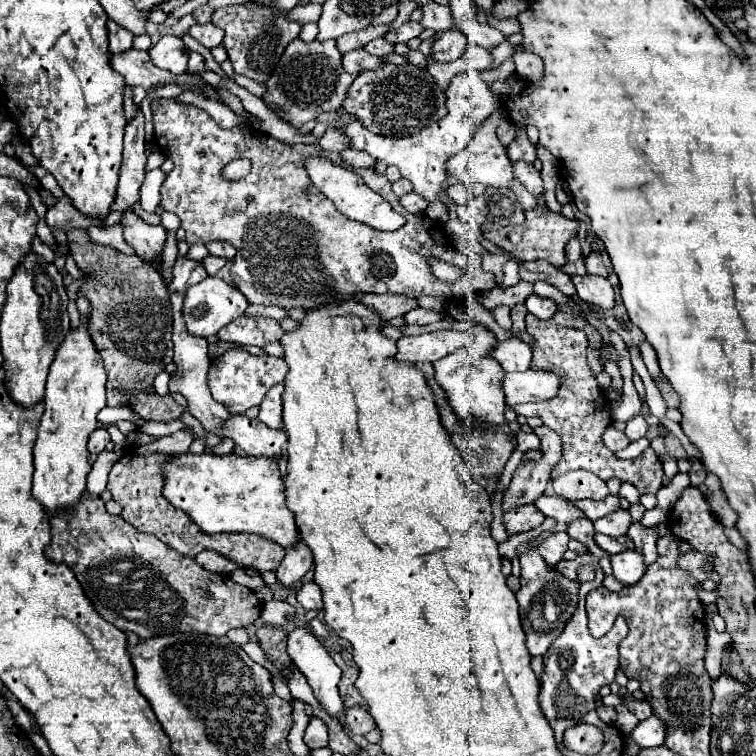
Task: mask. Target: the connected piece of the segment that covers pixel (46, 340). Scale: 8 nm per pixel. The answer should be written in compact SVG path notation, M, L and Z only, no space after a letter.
M31 251L7 285L7 303L1 317L5 389L9 397L25 409L43 401L49 365L53 363L57 347L69 331L67 303L69 299L65 293L63 277L57 267Z

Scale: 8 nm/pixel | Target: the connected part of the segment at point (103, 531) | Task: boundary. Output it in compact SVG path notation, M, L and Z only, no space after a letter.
M89 491L83 493L75 509L71 509L69 513L59 513L59 517L51 519L49 523L53 523L53 539L45 549L45 557L53 563L69 565L75 571L75 577L79 579L85 595L95 605L97 613L121 631L131 631L141 639L161 637L169 633L203 633L223 637L231 627L247 627L259 617L261 603L251 589L231 581L227 575L209 573L207 569L199 567L195 559L175 553L175 549L163 545L163 541L159 541L157 537L141 533L123 517L107 513L105 503Z

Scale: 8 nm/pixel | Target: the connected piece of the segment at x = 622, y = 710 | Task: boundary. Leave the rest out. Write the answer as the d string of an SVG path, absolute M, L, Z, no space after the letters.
M621 703L621 705L617 705L615 707L615 711L617 711L617 721L615 721L615 727L617 729L621 729L623 733L629 733L637 723L639 723L639 719Z

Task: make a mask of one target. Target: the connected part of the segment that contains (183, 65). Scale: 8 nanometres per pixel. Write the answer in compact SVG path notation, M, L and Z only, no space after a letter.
M163 35L151 49L149 49L151 61L159 65L161 69L167 69L171 73L185 73L187 71L187 49L183 41L175 35Z

